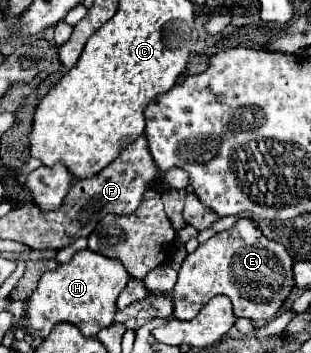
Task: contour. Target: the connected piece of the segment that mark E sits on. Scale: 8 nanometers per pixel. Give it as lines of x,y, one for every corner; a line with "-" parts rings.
240,219
232,231
216,233
184,259
172,291
174,317
182,321
194,319
212,297
228,295
238,317
272,319
292,291
292,283
292,257
286,247
266,239
252,221

